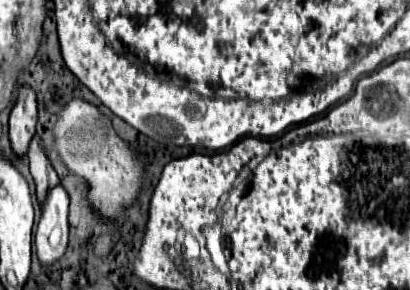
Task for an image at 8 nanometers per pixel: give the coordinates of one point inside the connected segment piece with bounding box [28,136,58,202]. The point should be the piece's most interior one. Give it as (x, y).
(45, 176)

